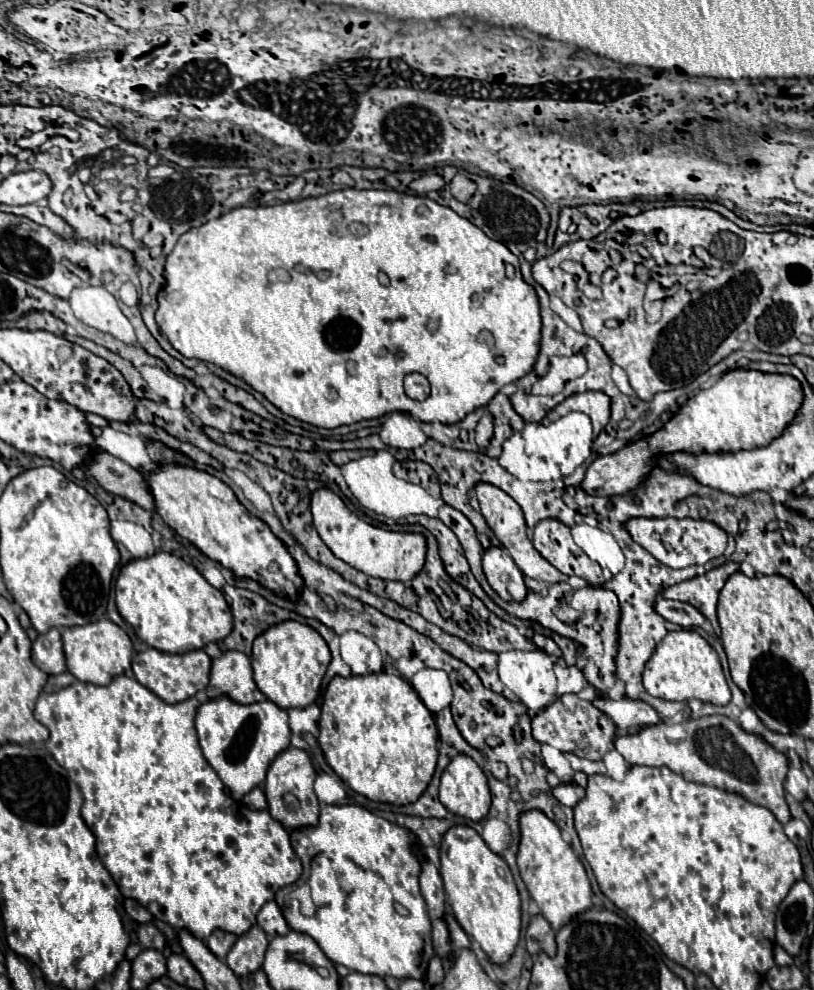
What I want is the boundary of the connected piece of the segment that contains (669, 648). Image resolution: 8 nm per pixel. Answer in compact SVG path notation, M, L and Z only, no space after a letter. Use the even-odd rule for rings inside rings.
M670 631L652 653L642 673L644 689L652 697L668 701L700 699L712 705L726 705L730 701L730 689L724 679L718 655L696 631Z

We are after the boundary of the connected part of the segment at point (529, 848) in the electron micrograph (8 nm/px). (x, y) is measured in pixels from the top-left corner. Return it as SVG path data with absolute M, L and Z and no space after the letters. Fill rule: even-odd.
M526 811L520 815L520 849L518 849L518 869L522 881L526 883L532 899L540 907L546 921L554 931L564 927L578 915L578 911L588 911L592 907L592 889L584 865L578 861L570 845L562 839L560 829L540 811Z

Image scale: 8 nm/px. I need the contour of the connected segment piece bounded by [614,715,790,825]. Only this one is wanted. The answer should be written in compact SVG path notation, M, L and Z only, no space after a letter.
M690 717L676 725L660 721L656 725L642 727L638 733L616 731L614 747L630 765L664 765L688 781L740 793L750 803L770 809L782 825L790 821L790 811L782 789L788 775L788 757L762 737L744 731L728 717Z

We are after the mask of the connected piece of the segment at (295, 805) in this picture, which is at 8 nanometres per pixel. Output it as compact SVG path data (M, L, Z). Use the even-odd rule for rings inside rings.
M288 747L282 751L270 765L264 781L264 795L268 801L268 811L270 815L284 825L288 831L296 831L302 827L316 827L318 825L318 797L314 793L314 779L316 779L316 769L306 755L306 751ZM286 795L294 795L294 799L286 799Z

